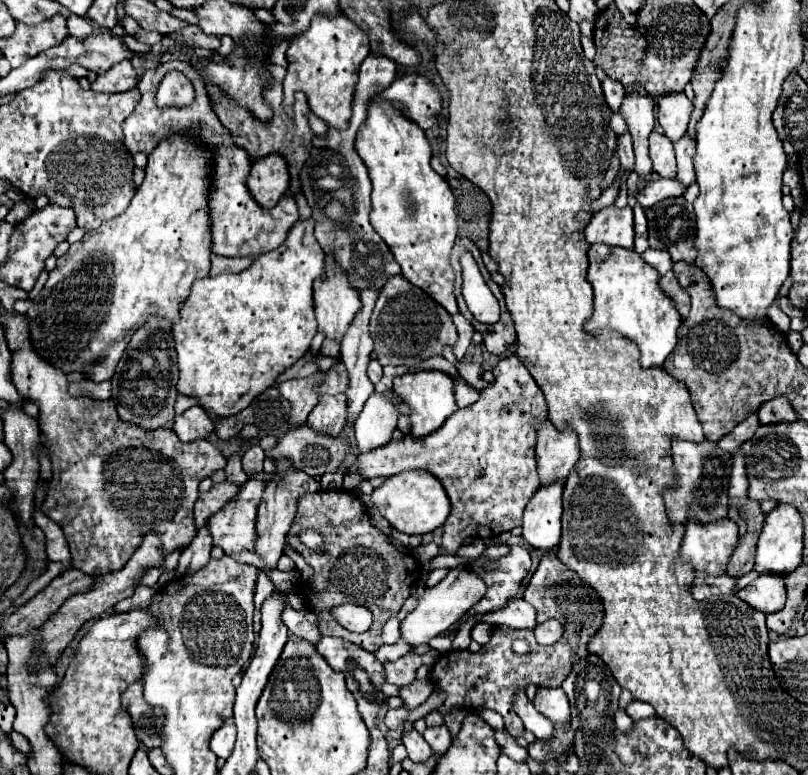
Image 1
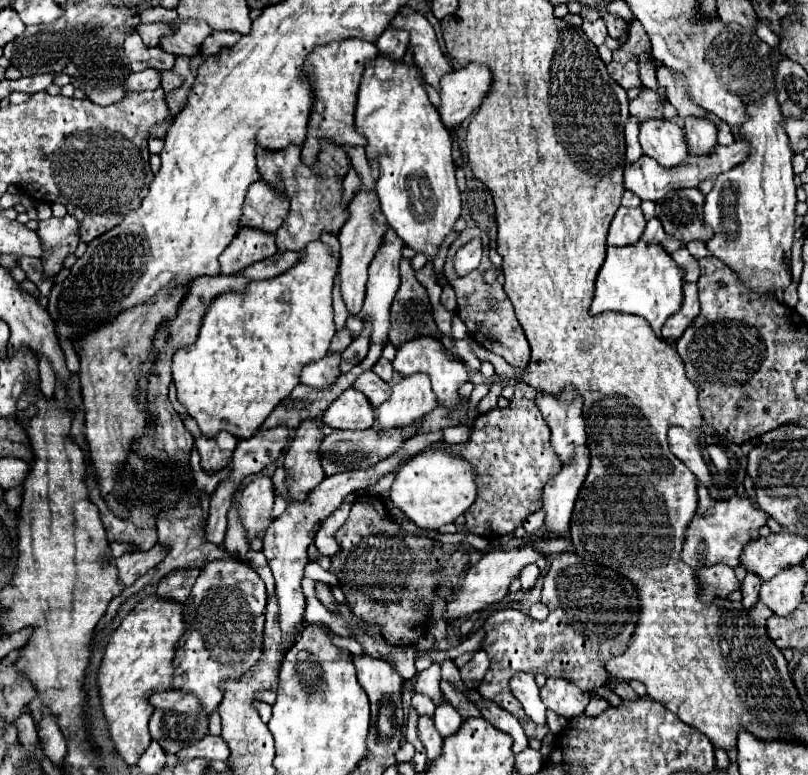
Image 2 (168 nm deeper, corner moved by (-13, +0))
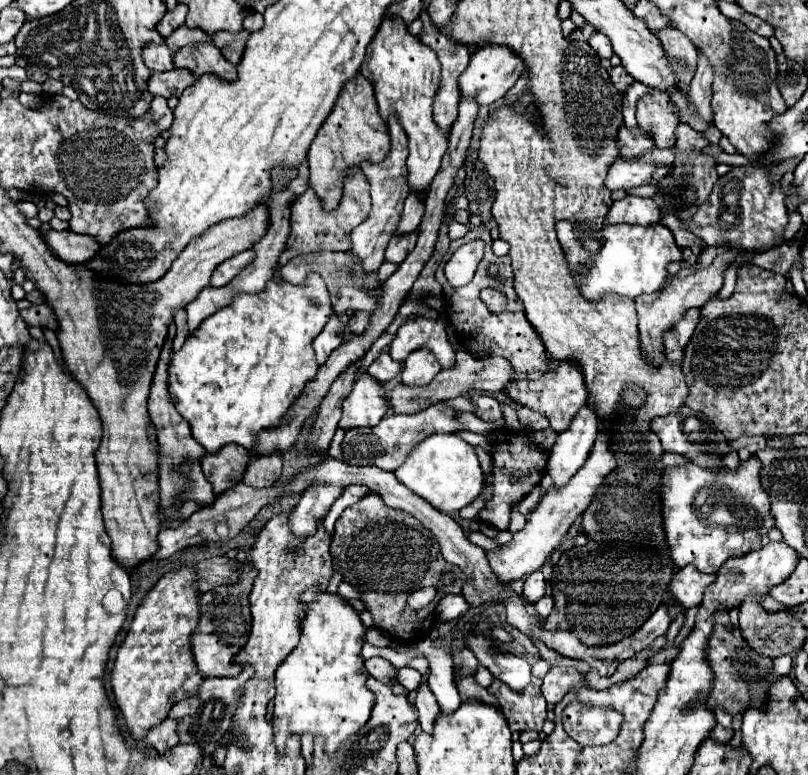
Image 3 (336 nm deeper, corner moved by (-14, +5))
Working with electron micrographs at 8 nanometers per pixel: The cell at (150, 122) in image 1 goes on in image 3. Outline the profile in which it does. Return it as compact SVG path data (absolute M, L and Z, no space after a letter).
M246 249L246 251L238 253L238 255L234 255L232 259L226 259L222 265L218 265L218 267L214 269L210 285L214 285L214 287L226 285L226 283L228 283L230 279L234 279L234 277L244 269L244 265L248 265L252 259L254 259L254 249Z

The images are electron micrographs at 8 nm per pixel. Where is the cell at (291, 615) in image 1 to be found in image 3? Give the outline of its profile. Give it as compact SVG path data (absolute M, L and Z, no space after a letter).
M372 657L365 661L364 665L369 673L372 673L376 679L384 681L384 683L388 683L390 677L392 677L392 673L396 673L392 669L392 665L386 659L382 659L382 657Z

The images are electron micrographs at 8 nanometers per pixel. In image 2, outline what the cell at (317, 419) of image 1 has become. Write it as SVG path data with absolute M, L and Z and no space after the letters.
M349 388L325 410L323 422L331 428L365 430L373 426L375 410L365 398L365 394L355 388Z

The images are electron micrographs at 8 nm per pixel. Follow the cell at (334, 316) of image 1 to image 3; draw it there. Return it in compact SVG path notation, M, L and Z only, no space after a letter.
M390 117L388 121L388 133L390 133L390 153L380 161L362 161L360 169L370 181L370 197L372 197L372 209L366 221L362 221L352 233L350 233L350 255L354 255L364 273L374 273L384 263L384 249L390 241L390 231L398 223L400 211L403 209L404 199L408 197L408 183L406 183L406 133L400 129L398 119Z

